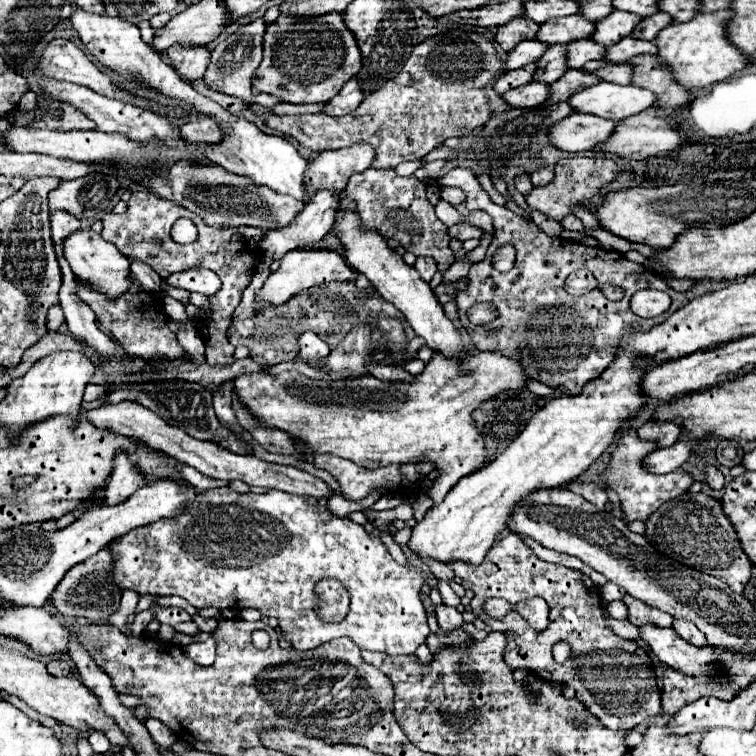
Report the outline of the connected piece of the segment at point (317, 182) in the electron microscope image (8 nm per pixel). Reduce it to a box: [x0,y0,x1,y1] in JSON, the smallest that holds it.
[307,142,375,196]

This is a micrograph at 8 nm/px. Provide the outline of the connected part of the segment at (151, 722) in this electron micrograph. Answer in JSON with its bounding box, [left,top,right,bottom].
[145,718,173,748]

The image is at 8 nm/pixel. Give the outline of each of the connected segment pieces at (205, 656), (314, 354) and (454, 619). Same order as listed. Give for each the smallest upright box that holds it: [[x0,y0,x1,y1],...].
[[185,638,217,666],[299,332,329,360],[435,604,463,630]]

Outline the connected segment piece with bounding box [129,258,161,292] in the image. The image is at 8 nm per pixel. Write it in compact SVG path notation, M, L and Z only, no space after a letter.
M129 260L131 262L131 274L143 284L143 288L151 288L153 292L161 292L161 276L145 262L141 260Z

